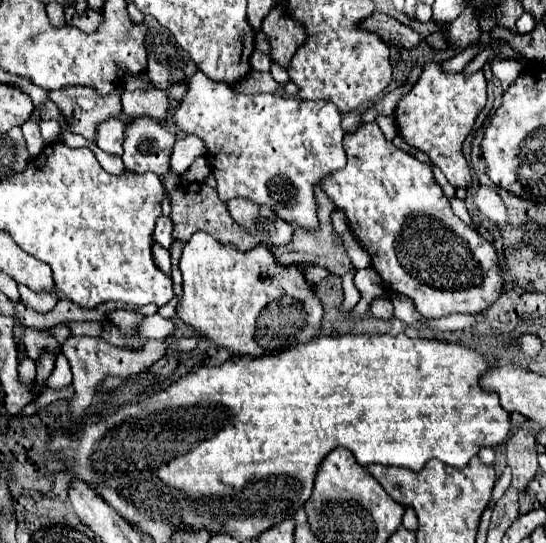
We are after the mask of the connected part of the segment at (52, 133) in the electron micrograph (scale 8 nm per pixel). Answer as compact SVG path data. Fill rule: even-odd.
M44 120L40 122L40 130L42 130L42 138L46 142L56 142L56 138L60 136L60 122L58 120Z

